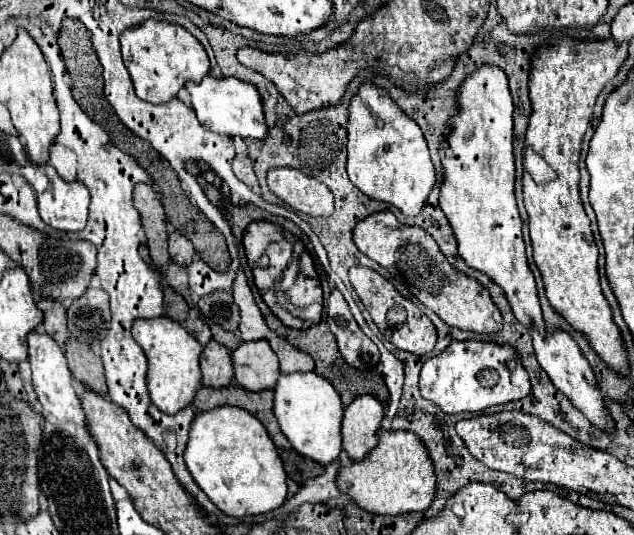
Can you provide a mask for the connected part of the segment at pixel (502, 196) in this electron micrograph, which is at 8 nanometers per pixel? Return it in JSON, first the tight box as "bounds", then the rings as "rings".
{"bounds":[440,66,546,334],"rings":[[[482,66],[470,74],[458,92],[460,112],[452,118],[452,130],[440,144],[444,184],[440,208],[450,220],[458,240],[458,254],[464,262],[490,276],[504,294],[516,320],[528,330],[546,334],[542,308],[538,302],[534,274],[526,260],[522,240],[522,220],[514,198],[514,104],[506,74],[496,66]]]}

